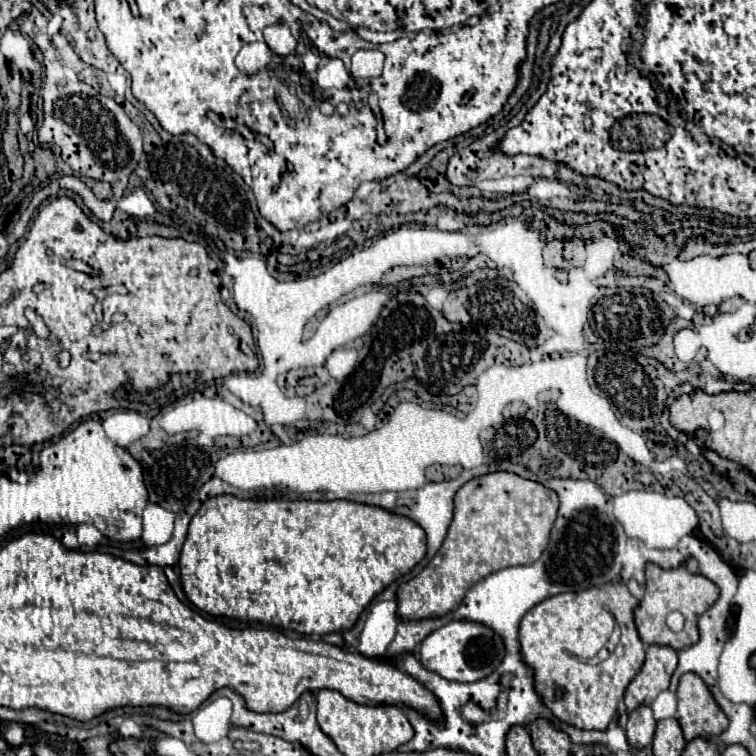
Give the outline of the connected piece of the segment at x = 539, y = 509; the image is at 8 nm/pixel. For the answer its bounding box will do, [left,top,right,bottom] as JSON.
[396,472,558,620]

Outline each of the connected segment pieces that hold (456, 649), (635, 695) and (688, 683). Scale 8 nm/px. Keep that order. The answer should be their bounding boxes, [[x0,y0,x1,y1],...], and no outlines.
[[420,620,504,682],[626,646,678,712],[674,674,728,742]]

